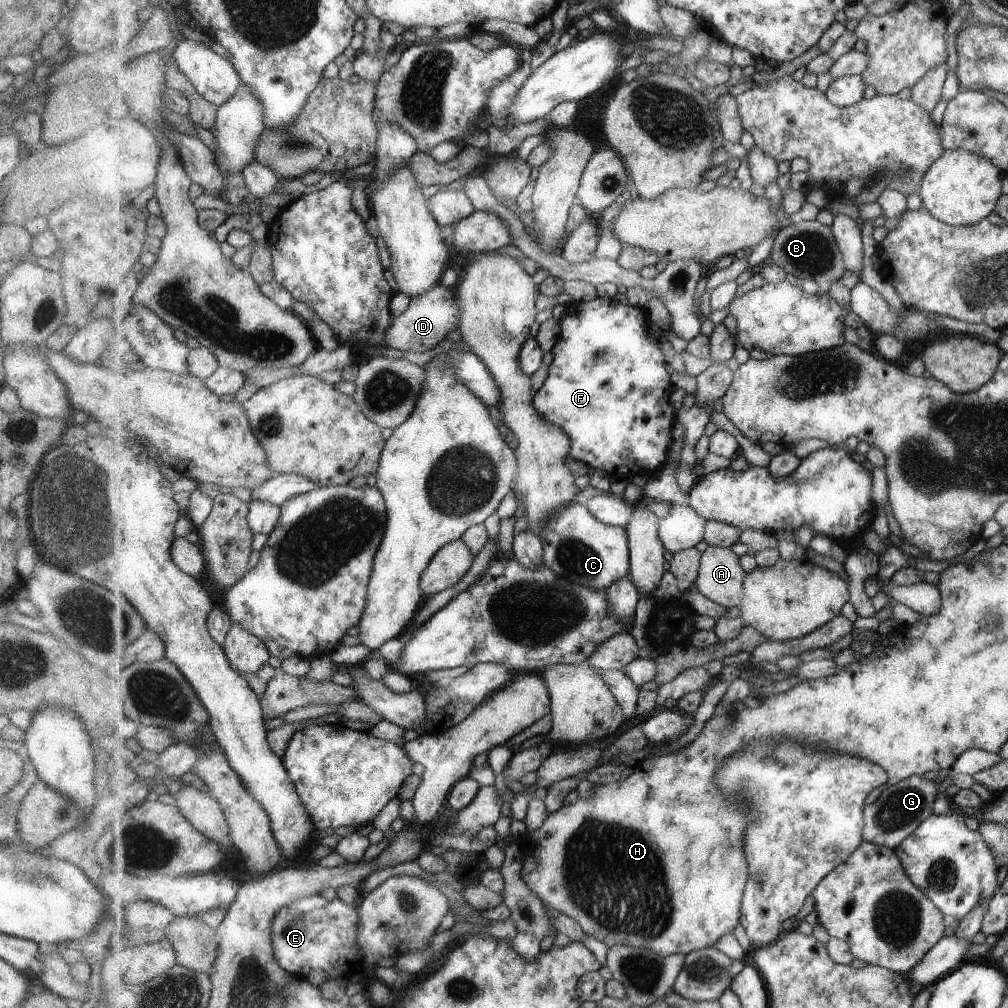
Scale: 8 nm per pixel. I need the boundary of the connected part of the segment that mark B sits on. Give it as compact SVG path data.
M817 221L792 222L785 226L774 240L774 247L767 260L785 271L788 277L803 280L815 280L821 286L823 293L830 293L831 284L841 280L845 274L843 254L835 241L831 226L825 226Z

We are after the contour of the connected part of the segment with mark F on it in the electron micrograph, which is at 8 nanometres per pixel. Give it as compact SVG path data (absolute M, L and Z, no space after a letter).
M598 297L590 302L566 305L559 324L560 339L552 350L554 359L548 377L534 396L539 416L561 426L571 438L569 457L588 468L607 472L607 475L615 474L621 468L631 471L634 466L642 470L644 476L652 475L666 467L674 444L671 430L677 422L677 412L669 404L669 396L675 387L667 372L661 338L653 338L649 325L644 308L617 304L609 298Z

